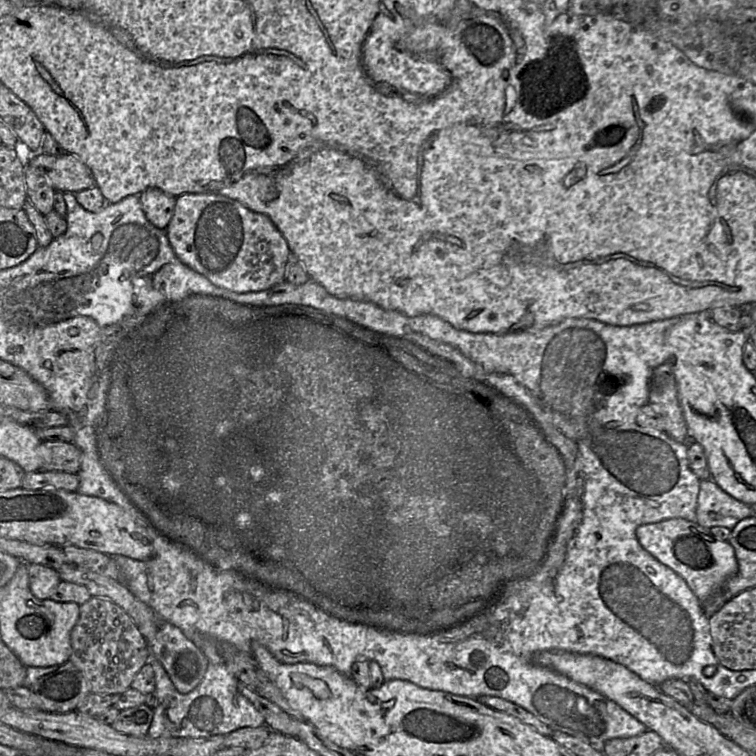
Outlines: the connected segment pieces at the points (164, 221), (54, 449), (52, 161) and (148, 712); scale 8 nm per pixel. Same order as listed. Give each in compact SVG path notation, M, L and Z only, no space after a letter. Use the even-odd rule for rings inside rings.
M151 188L139 194L139 199L147 220L157 228L166 229L174 213L176 197Z
M43 442L42 457L45 471L78 473L81 467L81 451L74 443Z
M39 152L28 165L38 169L56 192L77 193L96 186L89 167L73 154L54 156Z
M153 698L146 702L121 710L117 719L111 724L117 731L135 737L148 736L153 720Z

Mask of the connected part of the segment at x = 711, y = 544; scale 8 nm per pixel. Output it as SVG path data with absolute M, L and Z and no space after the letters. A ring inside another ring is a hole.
M671 518L643 524L637 527L636 537L647 552L685 580L701 603L737 573L738 565L733 547L728 541L715 539L710 528L704 528L696 522Z

